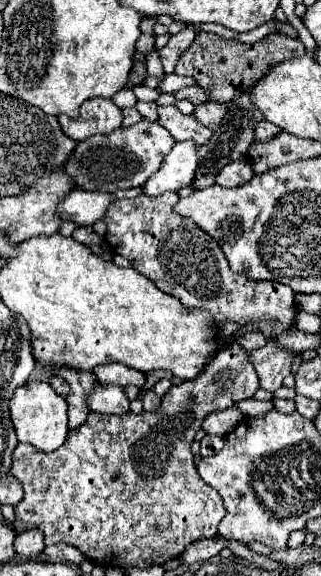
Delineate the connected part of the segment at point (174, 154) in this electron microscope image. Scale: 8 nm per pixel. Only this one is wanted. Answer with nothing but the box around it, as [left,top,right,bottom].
[144,143,198,195]

